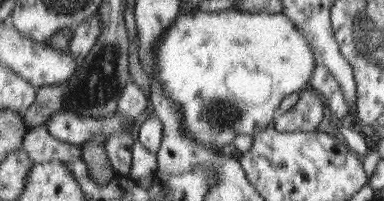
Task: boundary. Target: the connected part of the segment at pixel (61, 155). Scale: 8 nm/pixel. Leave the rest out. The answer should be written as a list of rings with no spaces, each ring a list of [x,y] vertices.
[[[44,126],[29,129],[19,150],[28,155],[34,163],[68,162],[82,157],[82,145],[56,140]]]

